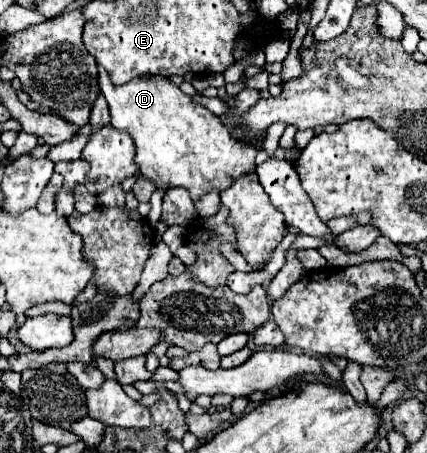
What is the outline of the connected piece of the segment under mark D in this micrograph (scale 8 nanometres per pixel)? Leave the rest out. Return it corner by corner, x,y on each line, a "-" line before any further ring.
98,67
98,83
100,83
100,93
106,97
110,115
112,115
112,125
116,129
124,129
130,133
136,145
136,163
140,165
140,171
154,179
156,185
168,183
170,187
186,187
192,195
192,201
200,199
200,195
208,191
224,191
236,177
250,173
256,157
256,147
252,143
242,143
232,137
228,127
216,117
212,111
208,111
202,105
196,105
190,95
182,93
178,85
174,85
166,77
154,77
154,75
144,75
136,77
124,85
114,85
110,81
110,75
104,67

